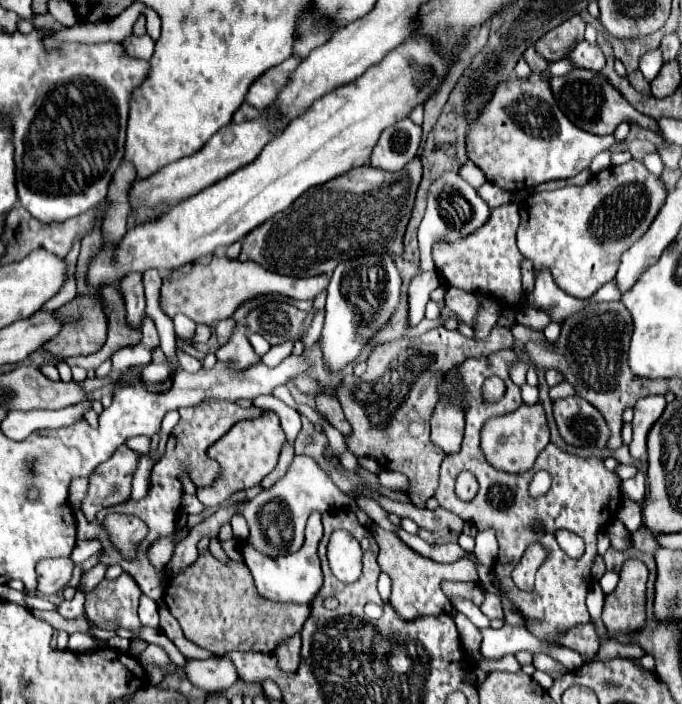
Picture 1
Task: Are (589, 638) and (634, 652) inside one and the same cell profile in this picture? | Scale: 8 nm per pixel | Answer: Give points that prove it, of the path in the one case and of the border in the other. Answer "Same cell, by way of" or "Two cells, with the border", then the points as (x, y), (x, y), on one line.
Two cells, with the border (590, 623), (593, 623), (597, 627), (597, 633), (599, 633), (599, 637), (601, 637), (601, 646), (596, 658), (594, 659)

